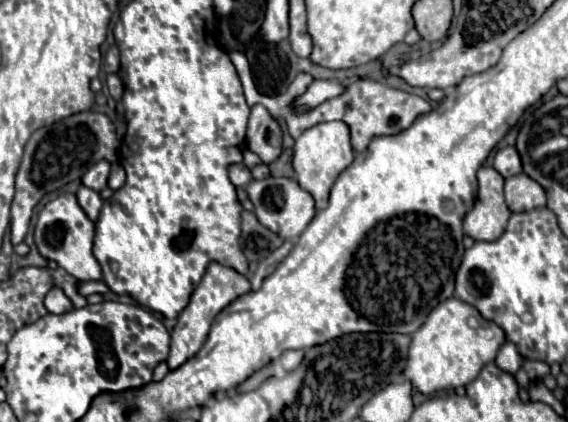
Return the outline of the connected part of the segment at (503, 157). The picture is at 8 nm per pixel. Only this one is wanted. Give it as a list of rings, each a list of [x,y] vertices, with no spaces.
[[[504,147],[494,155],[494,169],[502,177],[512,177],[522,173],[522,163],[520,163],[516,147]]]

